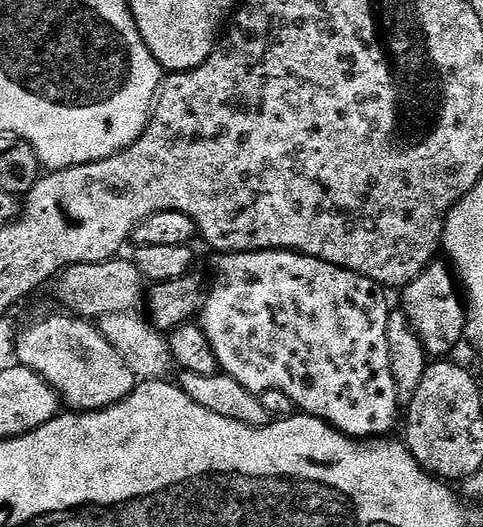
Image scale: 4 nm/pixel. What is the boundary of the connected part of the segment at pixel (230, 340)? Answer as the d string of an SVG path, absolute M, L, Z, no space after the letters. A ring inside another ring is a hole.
M273 249L270 251L230 251L227 253L220 253L215 256L216 264L212 267L212 284L207 284L206 294L202 299L202 306L198 311L198 322L201 330L204 331L206 341L210 345L210 349L214 351L214 357L216 358L216 366L221 372L230 377L234 377L234 381L238 381L238 385L242 385L248 391L255 391L257 393L264 390L280 391L281 394L288 398L292 402L293 408L299 409L303 414L312 415L316 419L322 420L323 423L329 423L329 425L340 431L344 435L351 435L353 437L382 437L388 433L388 430L392 427L392 399L386 392L380 388L380 379L376 376L376 367L372 364L372 354L376 351L376 335L372 332L372 290L374 290L374 284L371 279L365 277L365 275L359 275L354 273L350 269L345 267L339 267L338 265L330 265L326 261L322 261L318 257L310 257L309 255L301 255L299 251L285 251L283 249Z

